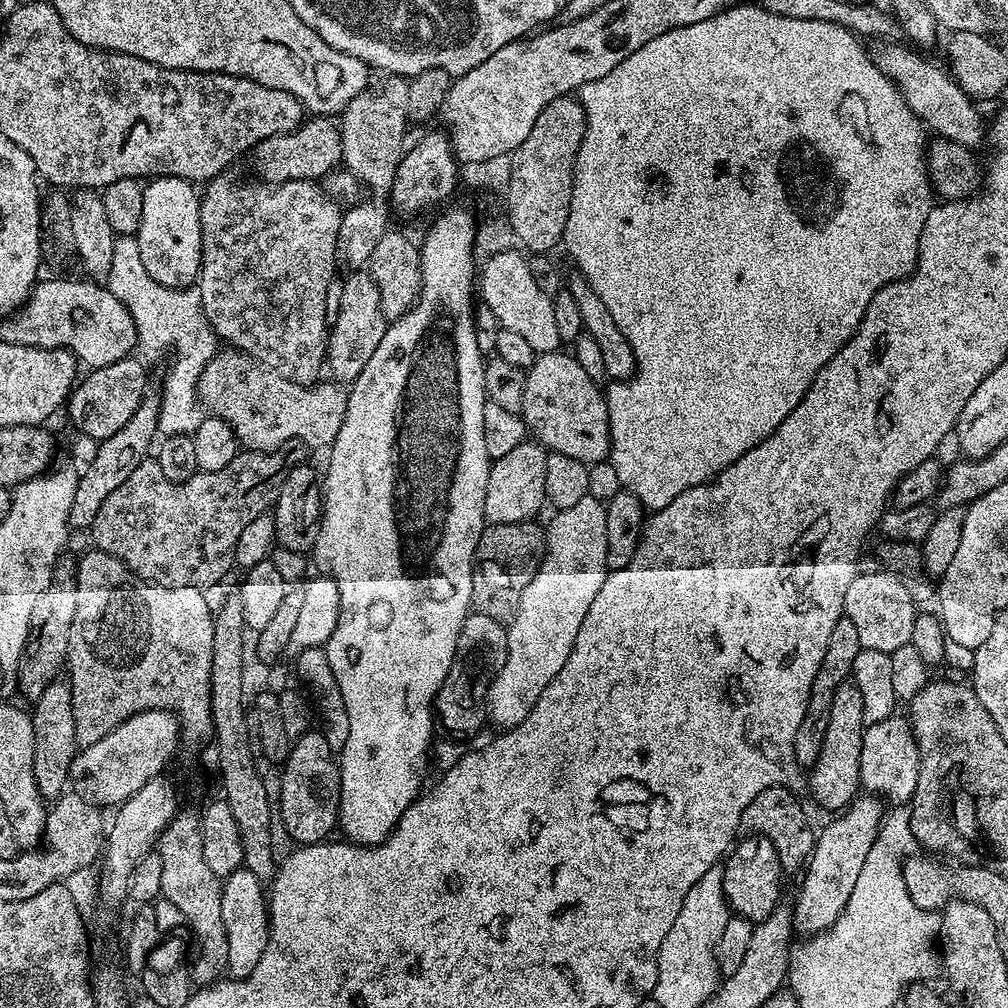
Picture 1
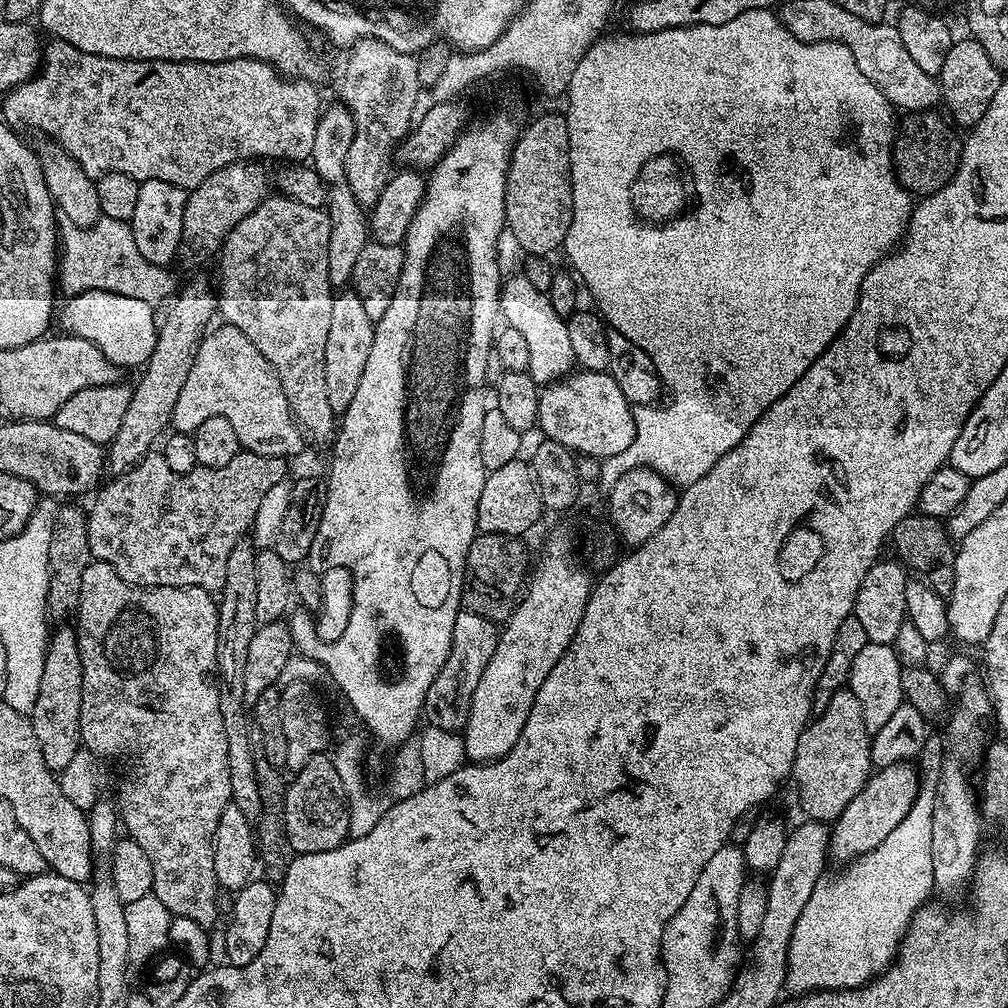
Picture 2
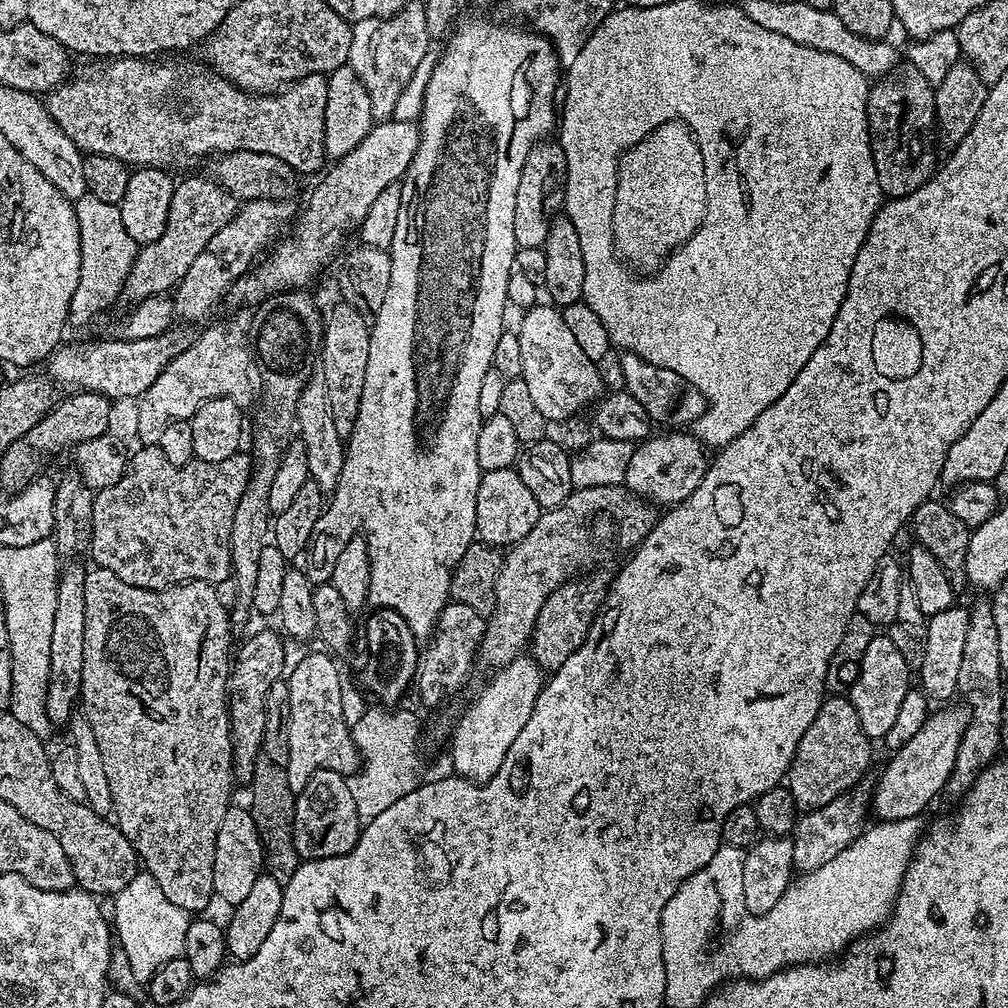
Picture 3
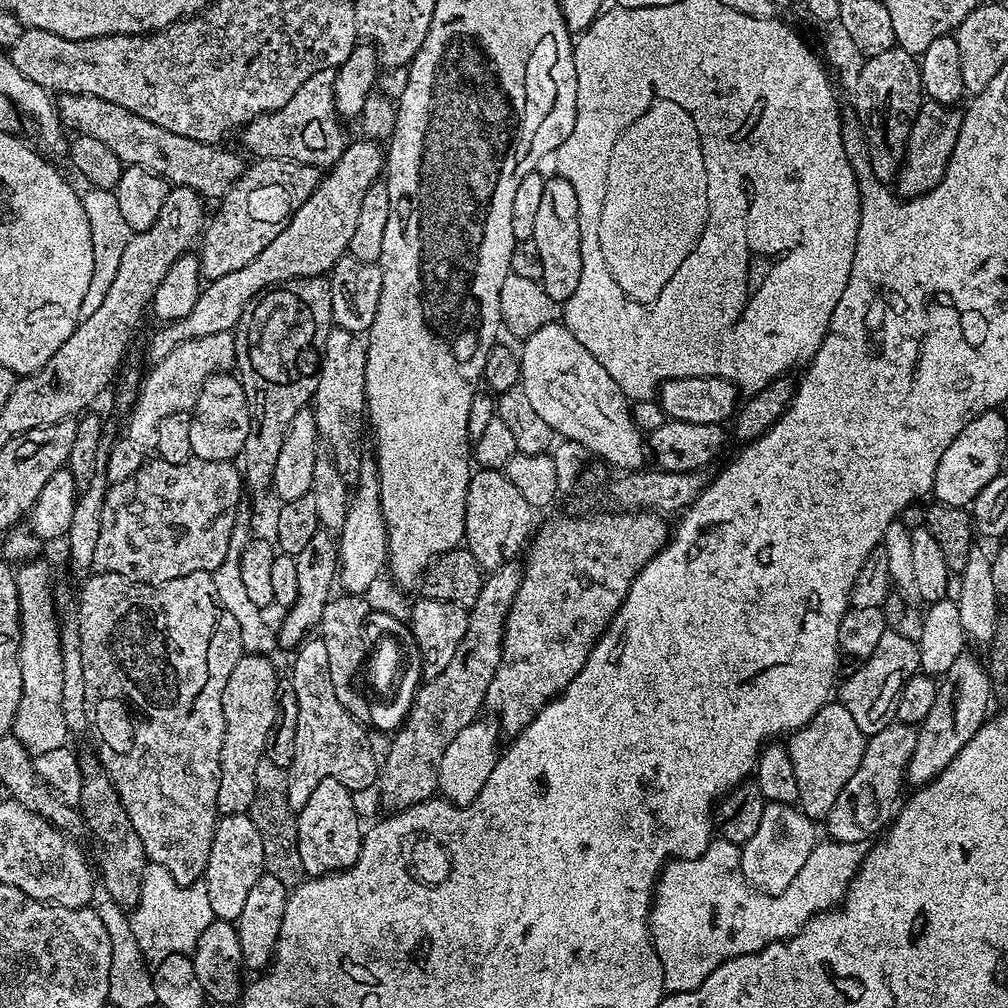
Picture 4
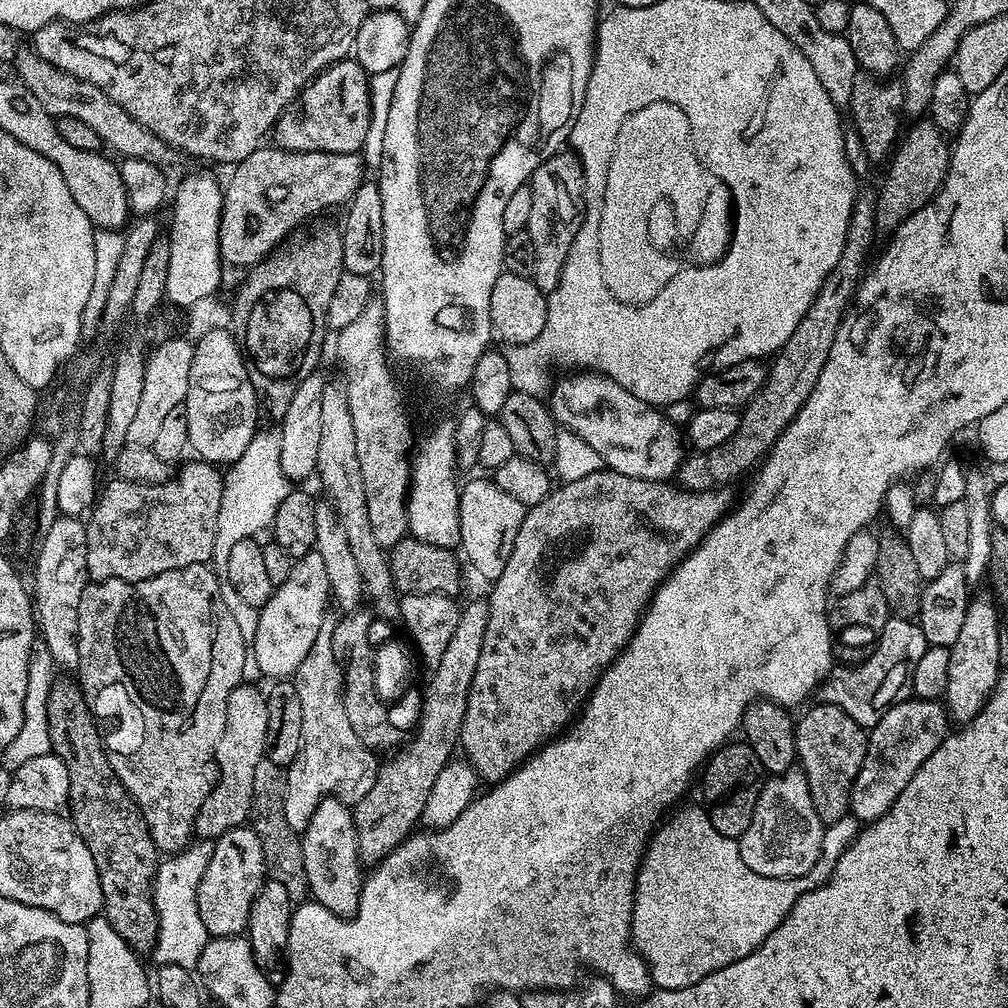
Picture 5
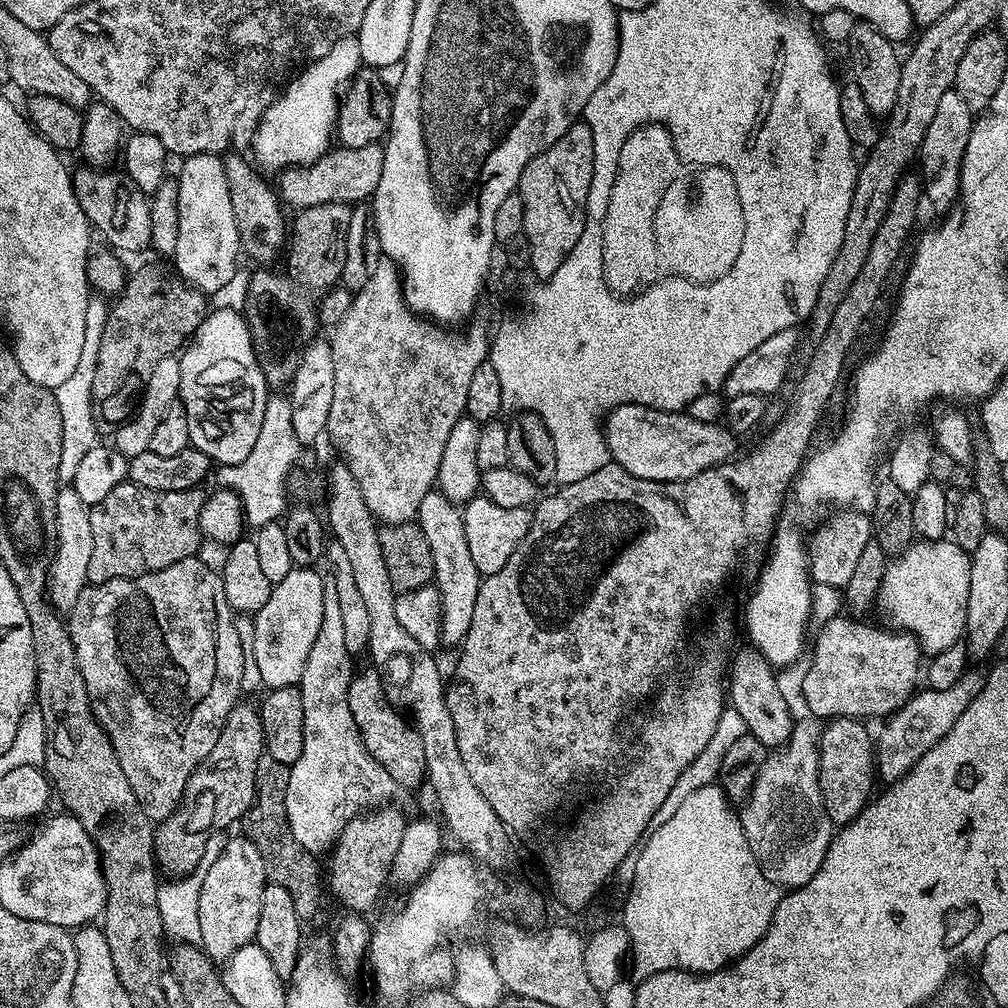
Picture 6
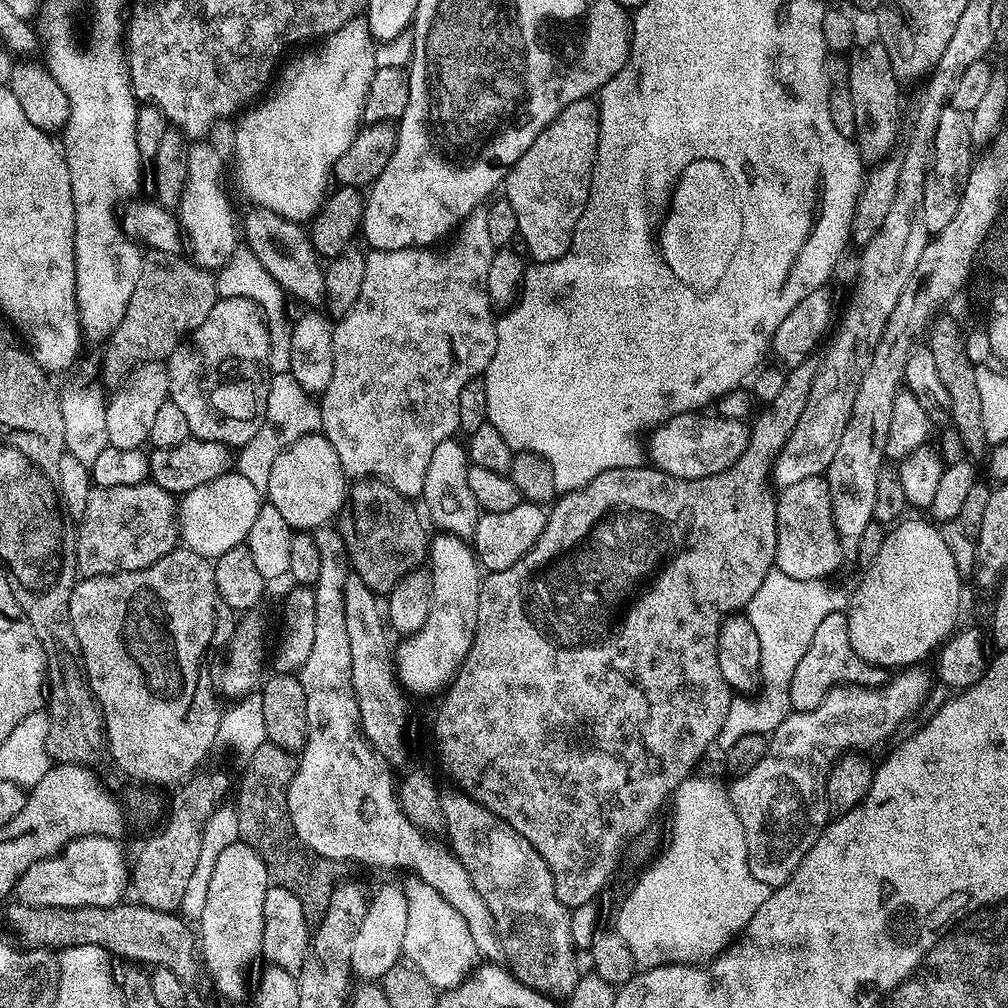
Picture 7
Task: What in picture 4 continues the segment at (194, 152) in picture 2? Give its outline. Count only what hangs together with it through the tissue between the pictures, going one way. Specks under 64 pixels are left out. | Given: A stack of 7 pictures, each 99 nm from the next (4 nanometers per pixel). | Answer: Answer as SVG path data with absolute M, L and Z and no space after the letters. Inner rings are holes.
M318 70L314 78L306 78L298 86L298 94L273 112L262 114L244 125L244 144L253 152L252 156L262 159L286 159L296 163L312 164L319 170L327 170L342 158L350 143L344 137L341 117L335 106L335 78L333 70Z

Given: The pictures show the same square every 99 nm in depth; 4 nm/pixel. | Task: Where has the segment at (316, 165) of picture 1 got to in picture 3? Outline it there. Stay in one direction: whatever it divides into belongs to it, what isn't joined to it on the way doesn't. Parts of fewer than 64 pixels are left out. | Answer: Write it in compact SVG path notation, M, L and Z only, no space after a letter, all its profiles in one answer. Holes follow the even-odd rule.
M188 176L179 181L174 198L170 198L166 230L162 230L158 242L145 244L137 251L134 266L130 266L130 274L126 274L124 279L120 300L128 306L135 306L151 296L171 293L193 265L194 258L206 250L210 238L230 222L237 209L237 200L215 178L207 180L204 176Z

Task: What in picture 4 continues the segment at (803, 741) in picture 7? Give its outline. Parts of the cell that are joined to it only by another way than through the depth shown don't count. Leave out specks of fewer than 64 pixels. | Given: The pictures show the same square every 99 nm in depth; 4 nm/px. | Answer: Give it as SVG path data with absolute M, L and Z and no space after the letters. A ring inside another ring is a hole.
M765 803L762 810L762 823L758 830L740 848L740 869L751 888L765 892L768 896L776 896L794 878L798 878L798 870L806 866L806 858L816 849L817 825L796 804Z

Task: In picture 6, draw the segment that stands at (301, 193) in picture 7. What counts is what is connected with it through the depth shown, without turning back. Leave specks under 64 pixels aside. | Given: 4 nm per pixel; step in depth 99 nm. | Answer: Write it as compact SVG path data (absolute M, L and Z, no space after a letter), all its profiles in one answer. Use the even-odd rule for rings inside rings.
M351 35L334 42L334 46L330 46L330 54L322 54L322 58L293 76L258 122L250 145L255 163L261 169L283 170L312 164L329 151L334 140L336 115L340 112L342 89L361 67L359 42L355 35Z

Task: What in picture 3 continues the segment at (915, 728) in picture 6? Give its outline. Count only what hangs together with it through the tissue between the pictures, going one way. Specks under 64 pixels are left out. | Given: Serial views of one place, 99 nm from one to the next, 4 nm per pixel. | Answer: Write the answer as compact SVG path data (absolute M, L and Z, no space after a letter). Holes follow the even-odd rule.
M864 786L849 788L834 802L830 802L821 808L813 808L805 811L796 821L795 828L790 833L790 839L794 846L793 869L797 873L813 872L818 866L824 866L834 858L834 854L842 854L850 842L854 842L864 834L864 829L869 823L870 817L870 792Z

